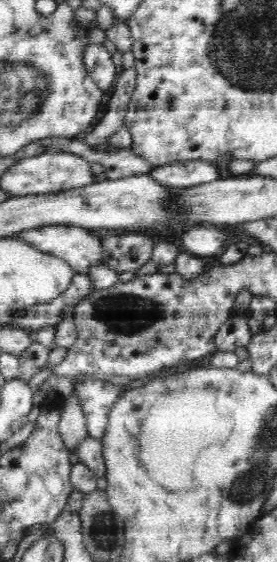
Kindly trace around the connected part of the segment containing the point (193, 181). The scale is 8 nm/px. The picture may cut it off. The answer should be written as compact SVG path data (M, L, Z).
M207 161L173 162L165 166L155 166L150 175L161 186L172 186L172 188L191 188L215 182L221 178L218 163Z

